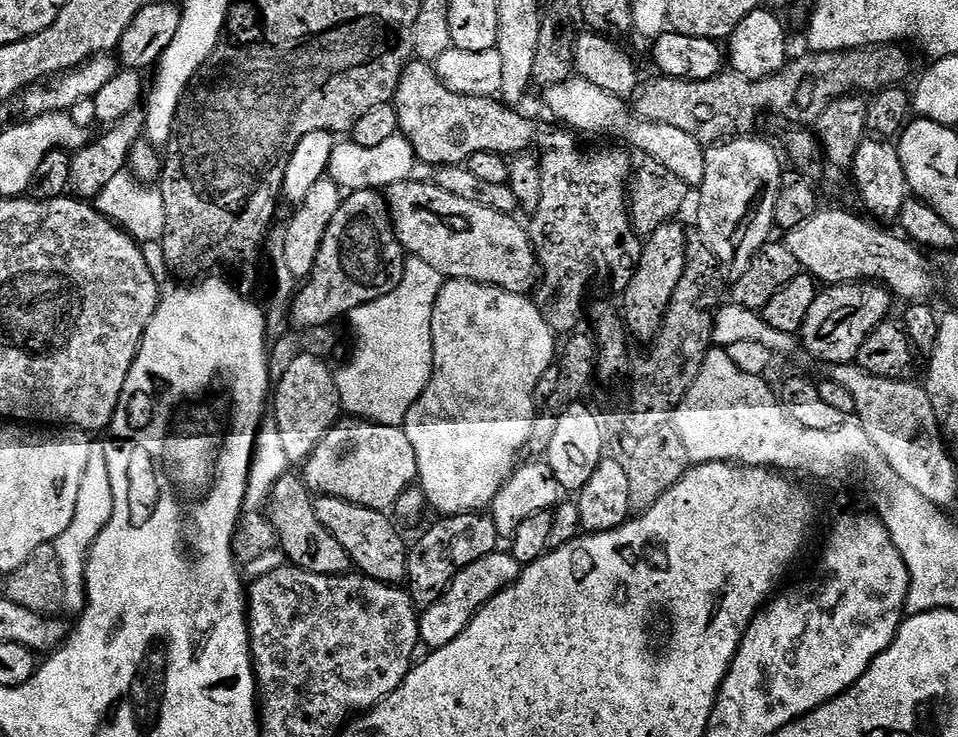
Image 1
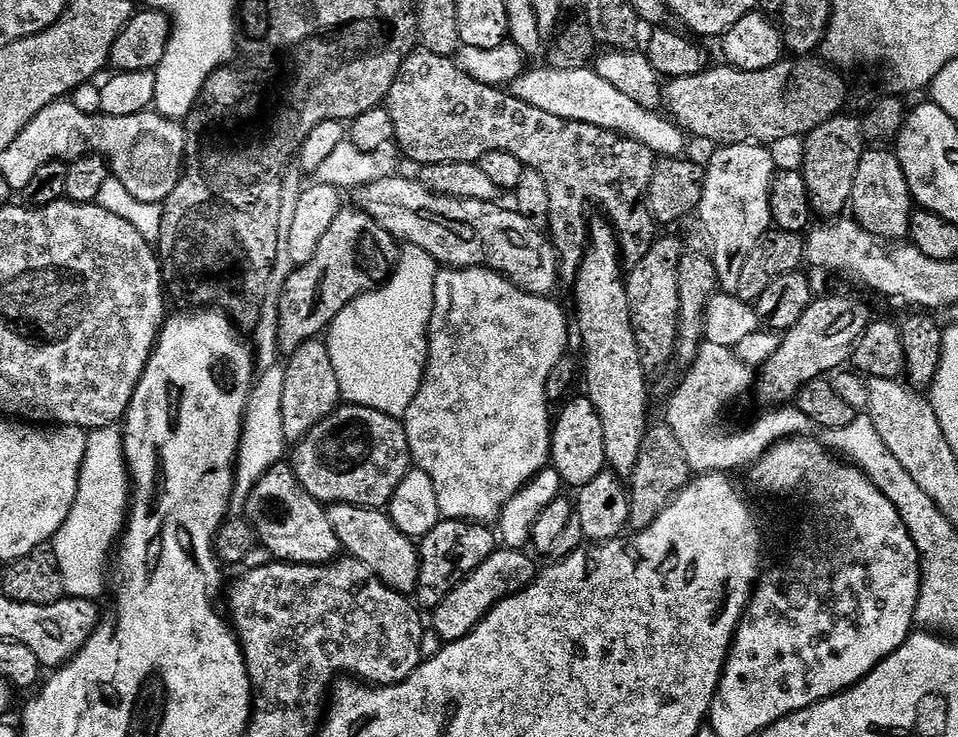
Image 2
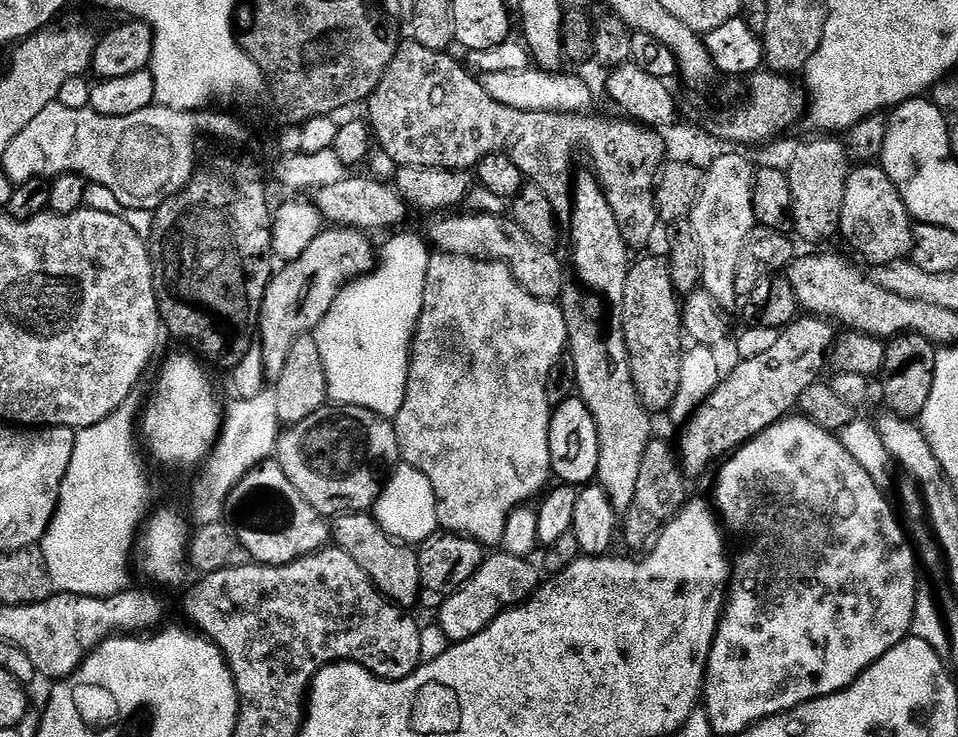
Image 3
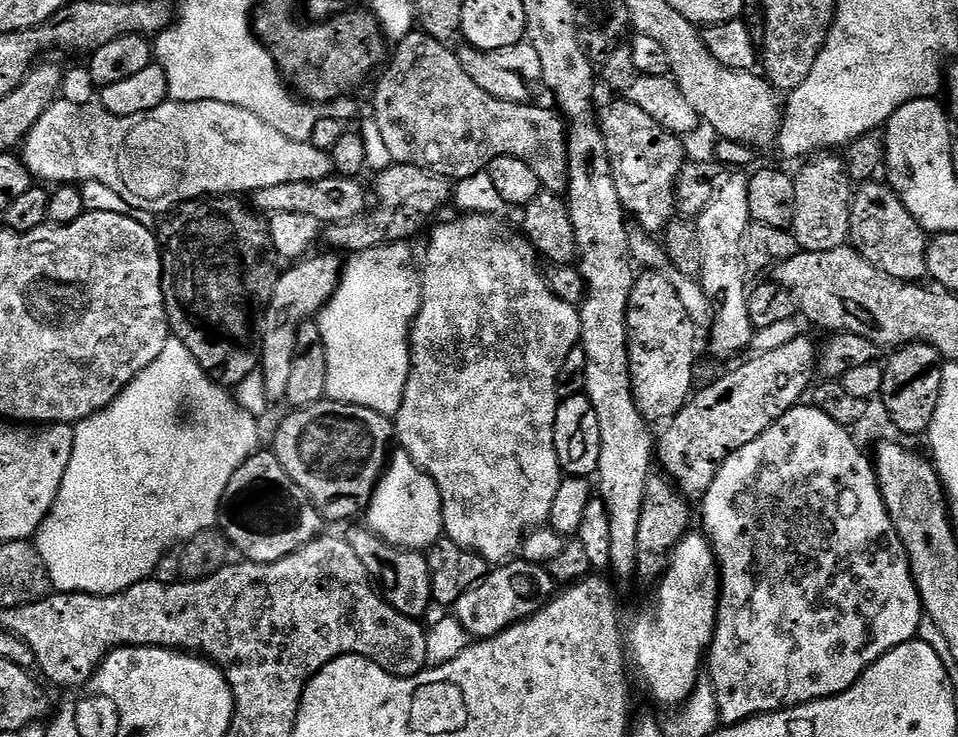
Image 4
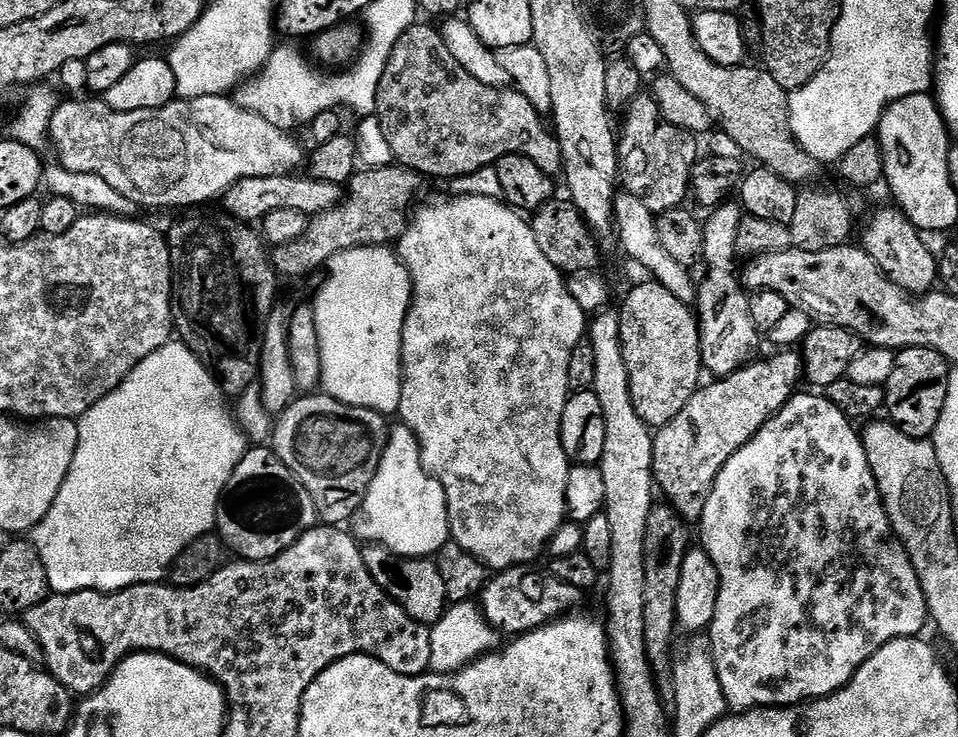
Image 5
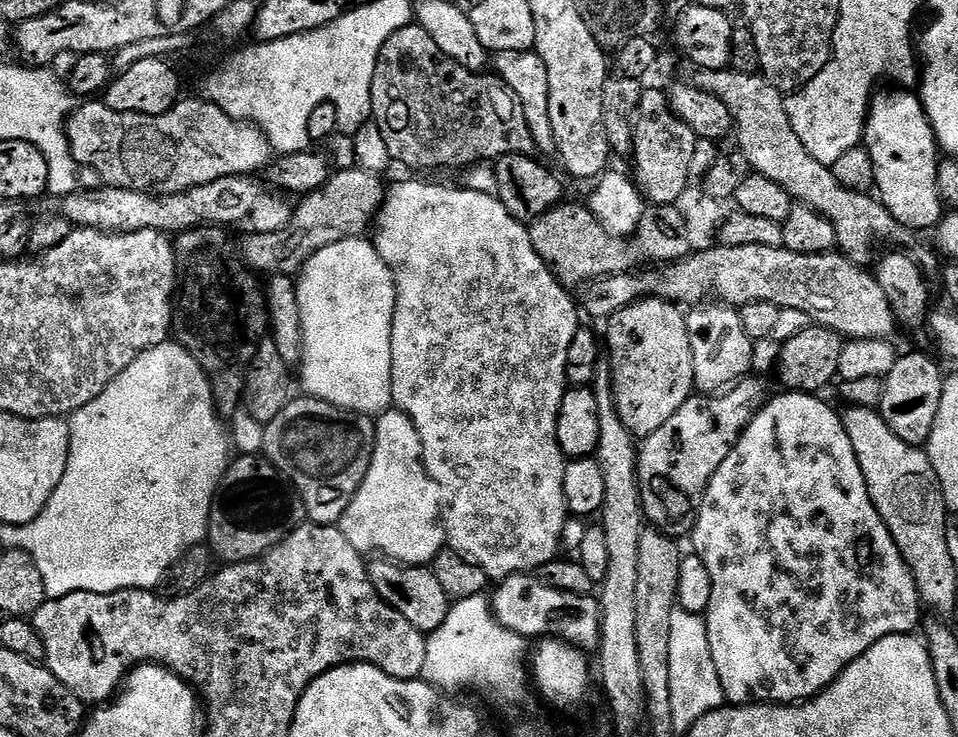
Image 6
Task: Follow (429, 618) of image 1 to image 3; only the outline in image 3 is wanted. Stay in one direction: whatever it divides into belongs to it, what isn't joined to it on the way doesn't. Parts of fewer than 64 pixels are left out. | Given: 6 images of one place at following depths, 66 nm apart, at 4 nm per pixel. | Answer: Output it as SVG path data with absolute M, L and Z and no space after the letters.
M503 550L497 551L497 556L489 555L476 573L464 584L460 585L453 591L452 597L445 602L440 608L440 628L449 636L449 641L459 642L474 638L482 630L486 630L486 626L491 620L496 619L501 612L514 608L518 604L523 604L535 593L538 587L536 581L536 568L527 559L514 557Z

